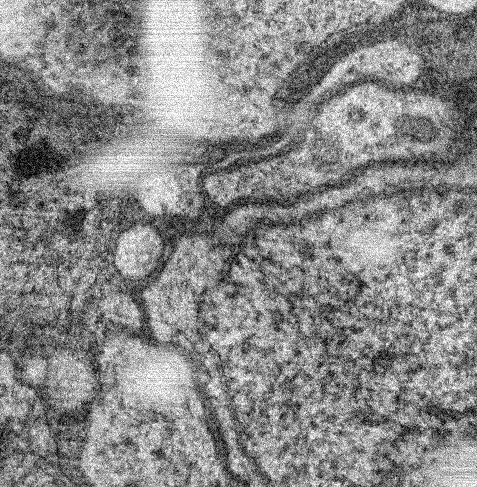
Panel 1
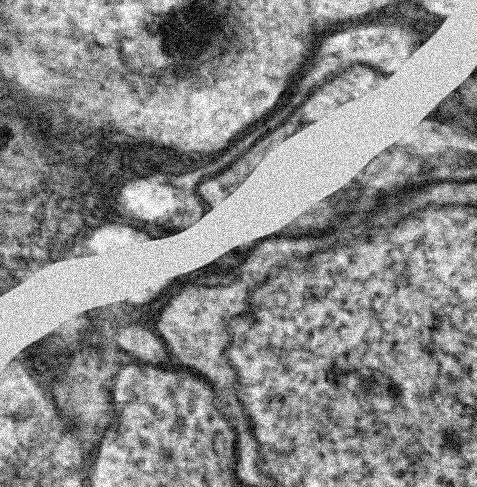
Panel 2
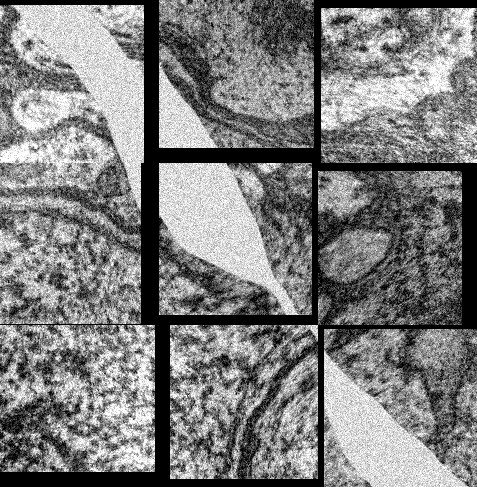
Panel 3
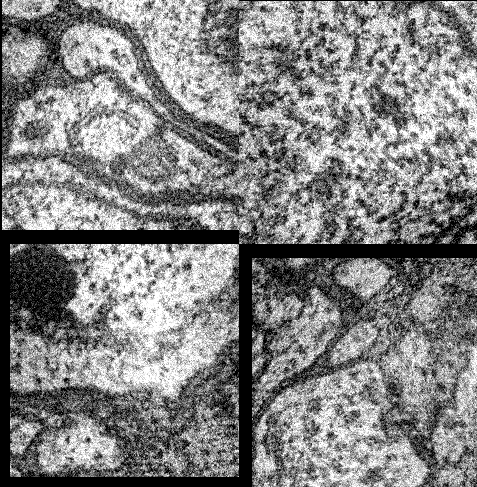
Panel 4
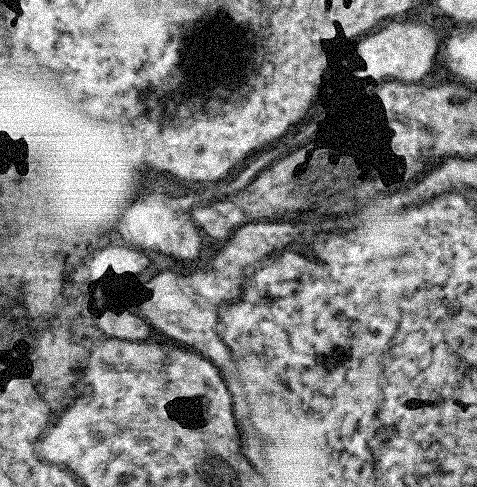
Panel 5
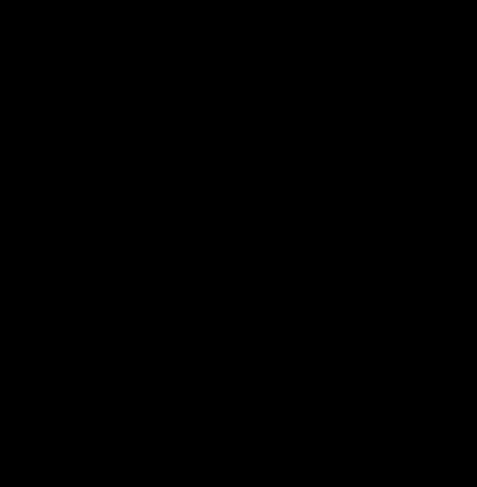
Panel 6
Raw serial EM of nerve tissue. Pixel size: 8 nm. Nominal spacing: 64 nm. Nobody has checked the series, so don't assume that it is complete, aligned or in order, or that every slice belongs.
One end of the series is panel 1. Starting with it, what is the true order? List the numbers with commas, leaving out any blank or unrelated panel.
1, 3, 2, 4, 5

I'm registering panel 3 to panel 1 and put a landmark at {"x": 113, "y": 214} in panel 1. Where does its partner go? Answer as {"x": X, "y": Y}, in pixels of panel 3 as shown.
{"x": 406, "y": 210}

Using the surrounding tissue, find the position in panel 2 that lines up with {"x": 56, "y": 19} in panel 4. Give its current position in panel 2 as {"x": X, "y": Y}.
{"x": 424, "y": 17}

